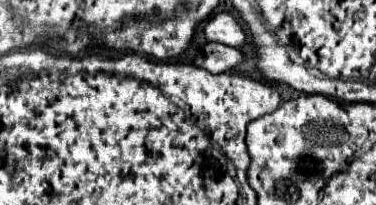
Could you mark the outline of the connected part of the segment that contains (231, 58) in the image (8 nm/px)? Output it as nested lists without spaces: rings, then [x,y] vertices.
[[[205,43],[201,51],[203,51],[203,67],[211,73],[229,71],[243,59],[239,49],[233,49],[223,43]]]

